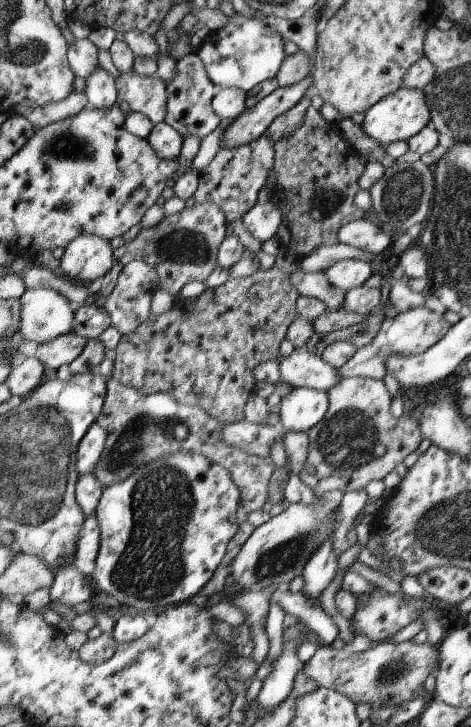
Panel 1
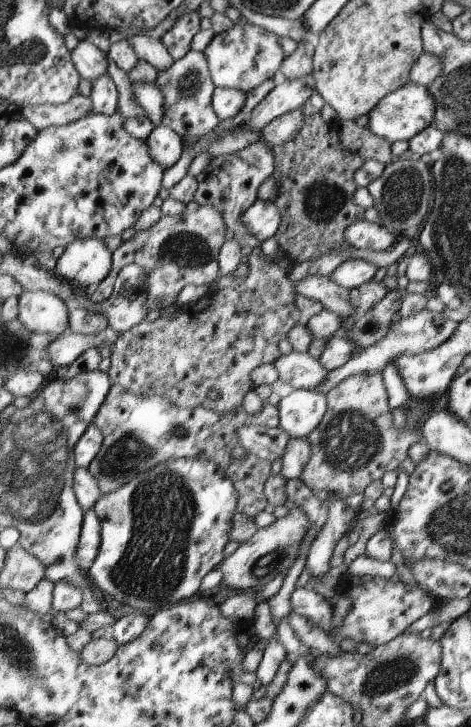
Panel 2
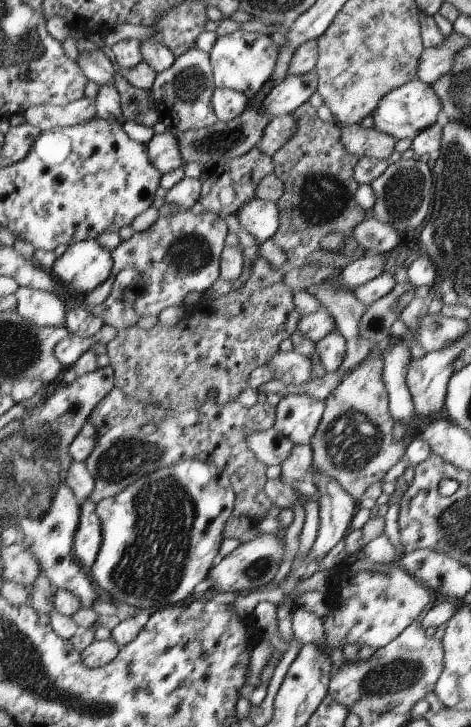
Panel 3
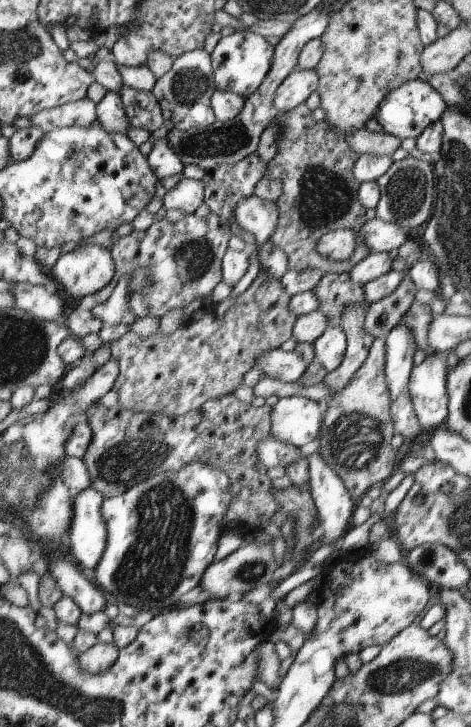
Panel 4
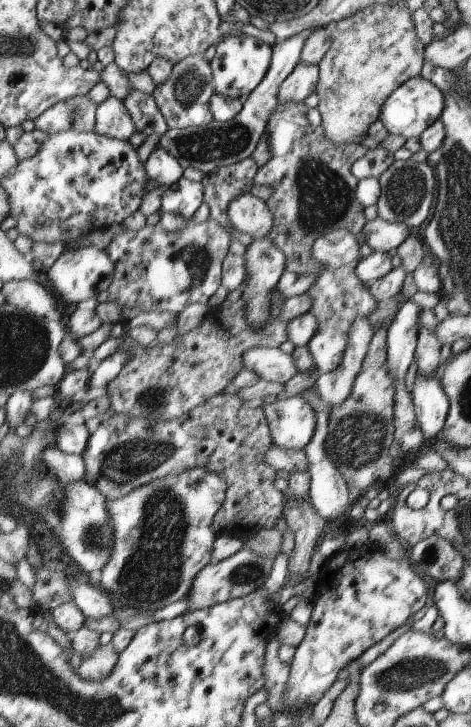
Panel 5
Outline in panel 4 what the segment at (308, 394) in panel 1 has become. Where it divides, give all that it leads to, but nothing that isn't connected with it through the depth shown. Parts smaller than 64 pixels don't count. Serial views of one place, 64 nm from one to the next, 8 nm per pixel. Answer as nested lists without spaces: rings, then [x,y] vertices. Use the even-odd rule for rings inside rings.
[[[301,396],[279,397],[269,414],[270,433],[277,442],[301,446],[318,438],[322,403]]]

